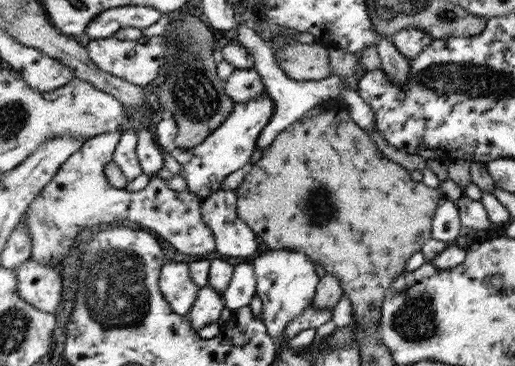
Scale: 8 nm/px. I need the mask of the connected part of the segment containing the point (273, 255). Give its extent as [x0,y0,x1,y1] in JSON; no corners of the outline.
[252,249,320,343]

